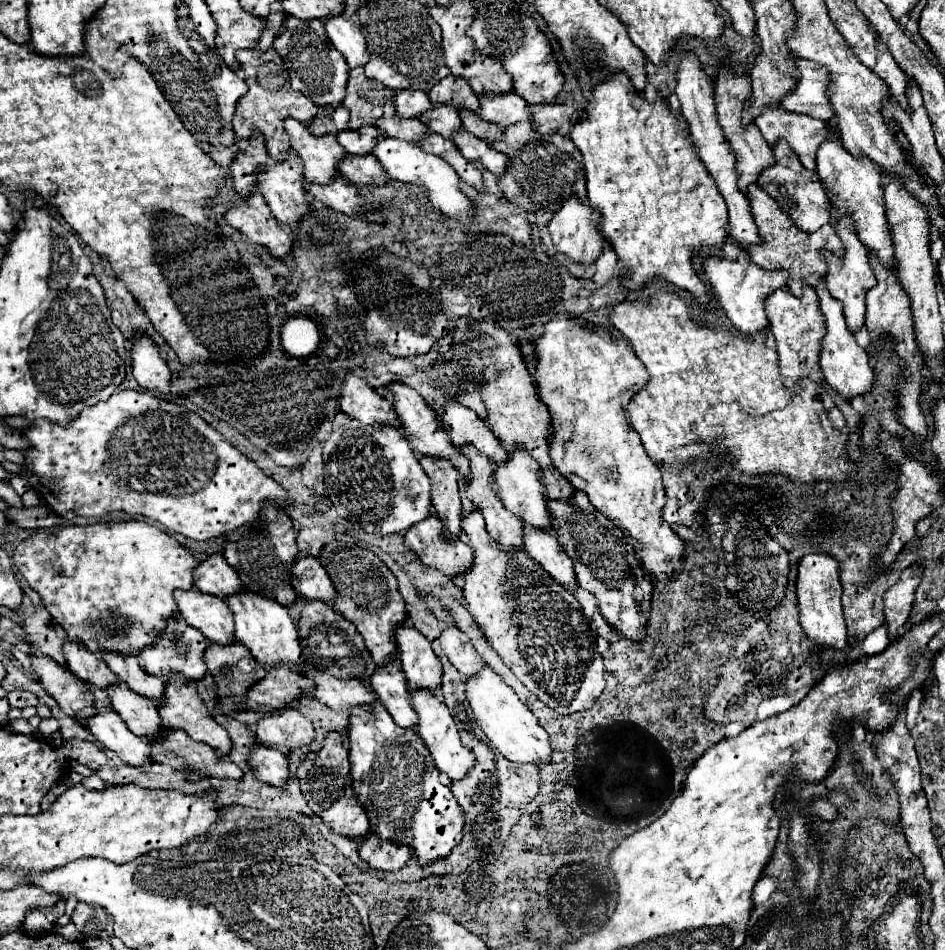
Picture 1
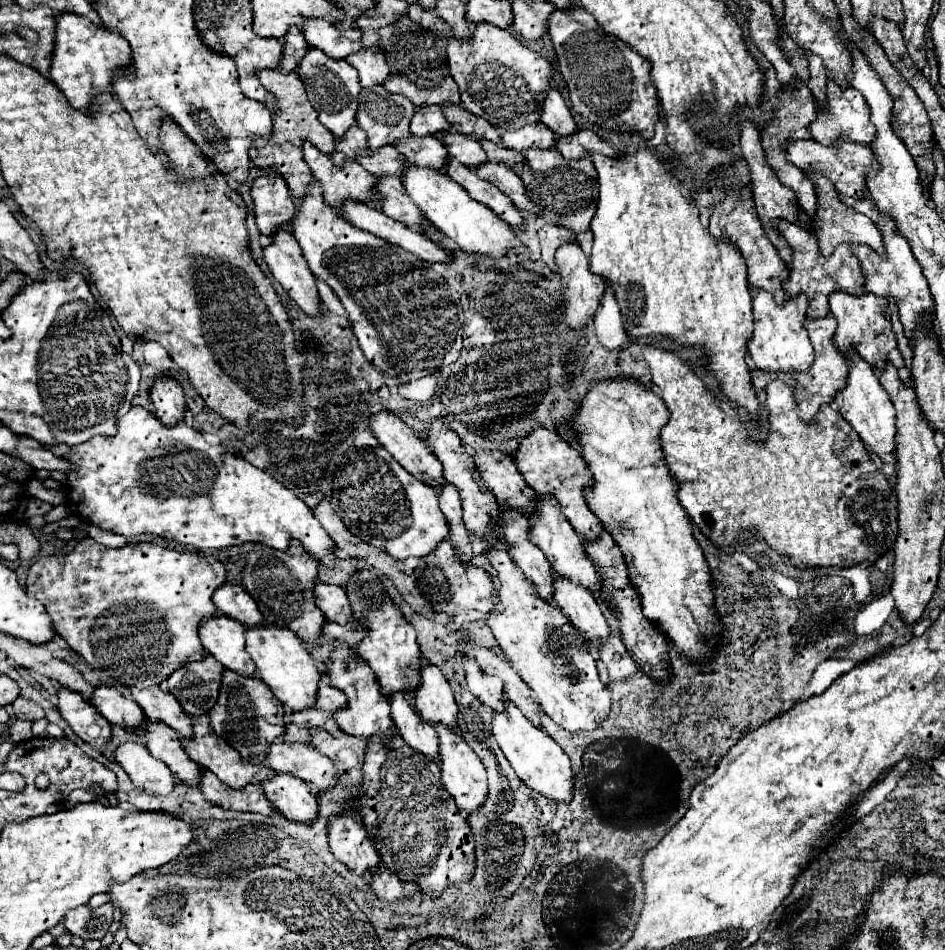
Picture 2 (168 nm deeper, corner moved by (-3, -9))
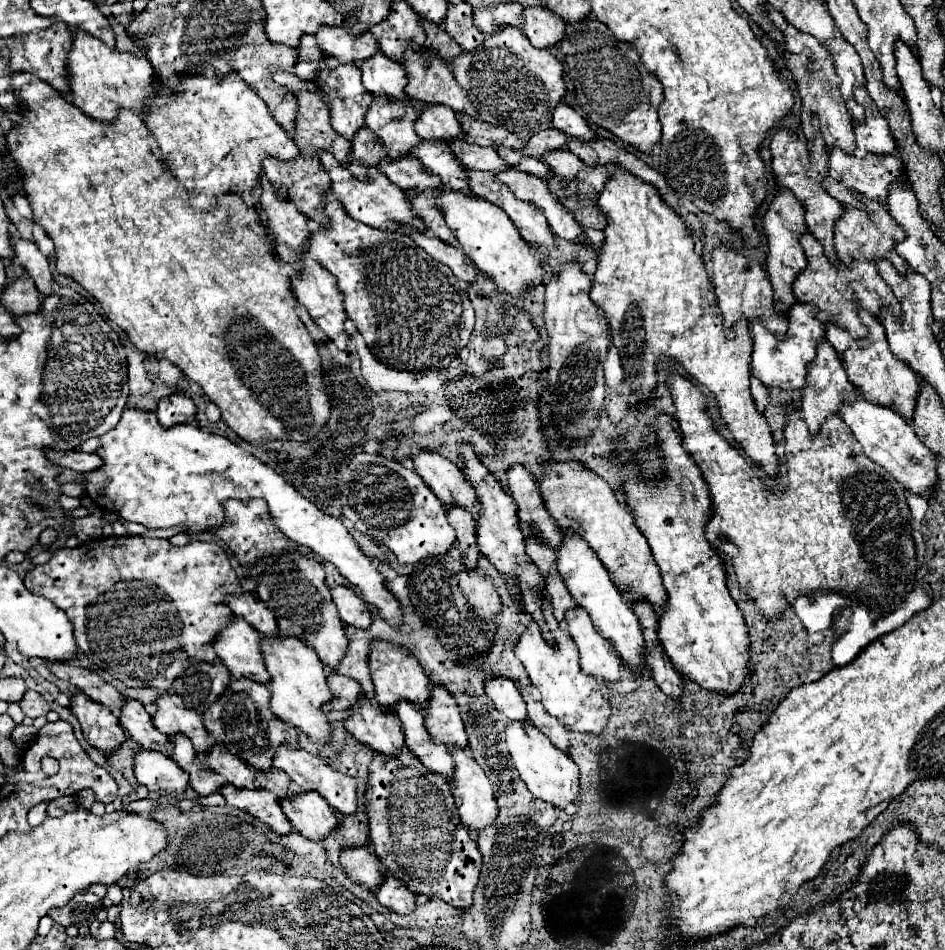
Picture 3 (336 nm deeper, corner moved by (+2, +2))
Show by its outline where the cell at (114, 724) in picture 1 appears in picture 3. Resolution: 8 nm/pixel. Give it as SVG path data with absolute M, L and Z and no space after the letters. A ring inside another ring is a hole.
M140 750L134 756L134 774L140 784L144 784L150 792L158 792L164 796L180 796L188 790L188 776L178 764L150 750Z

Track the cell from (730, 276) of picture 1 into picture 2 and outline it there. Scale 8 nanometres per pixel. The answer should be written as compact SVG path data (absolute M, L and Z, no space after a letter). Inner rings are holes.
M751 289L753 295L753 335L747 343L755 365L765 371L807 371L813 363L813 347L803 327L807 297L803 293L787 297L785 303L775 303L773 295L763 289Z

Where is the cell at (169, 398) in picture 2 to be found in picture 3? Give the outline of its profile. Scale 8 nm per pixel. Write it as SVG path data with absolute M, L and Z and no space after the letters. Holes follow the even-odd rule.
M172 394L160 400L156 416L164 428L172 428L174 424L190 424L194 422L196 406L186 394Z

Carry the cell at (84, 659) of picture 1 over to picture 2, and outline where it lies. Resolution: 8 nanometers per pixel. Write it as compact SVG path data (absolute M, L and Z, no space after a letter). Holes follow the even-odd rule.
M99 685L99 687L95 687L91 703L99 709L99 713L109 723L121 725L121 727L125 727L129 731L133 731L133 727L145 723L143 709L133 699L121 695L121 691L115 685Z

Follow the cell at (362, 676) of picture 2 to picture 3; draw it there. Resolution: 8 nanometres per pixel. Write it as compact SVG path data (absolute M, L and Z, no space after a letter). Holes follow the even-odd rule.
M368 698L360 700L352 708L352 716L344 722L346 730L374 752L386 756L398 756L404 748L402 722L396 714L384 714L382 708L374 708Z

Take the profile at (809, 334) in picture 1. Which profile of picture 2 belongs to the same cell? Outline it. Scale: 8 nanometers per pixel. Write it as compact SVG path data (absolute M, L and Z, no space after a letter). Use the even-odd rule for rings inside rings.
M825 315L821 319L805 319L805 329L809 331L809 339L813 343L815 349L815 361L809 367L809 371L797 371L795 373L795 401L799 405L799 417L803 421L811 421L817 413L817 409L825 403L829 403L835 393L845 387L845 377L847 377L847 361L845 357L839 353L839 349L835 347L833 335L835 335L835 327L837 321L833 319L833 315Z

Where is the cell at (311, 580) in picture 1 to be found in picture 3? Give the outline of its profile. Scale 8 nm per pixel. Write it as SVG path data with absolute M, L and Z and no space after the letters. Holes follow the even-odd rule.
M336 586L332 590L332 598L334 598L334 604L338 606L340 618L348 626L368 628L372 624L372 614L370 614L366 602L362 598L358 598L352 588L348 588L348 586Z

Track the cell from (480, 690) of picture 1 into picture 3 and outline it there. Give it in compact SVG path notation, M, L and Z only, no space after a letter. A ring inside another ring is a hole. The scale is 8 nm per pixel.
M520 722L508 724L506 744L508 744L508 750L510 750L510 756L514 760L516 770L520 772L520 776L526 782L528 790L536 798L540 798L540 800L544 800L552 806L558 806L566 814L576 814L578 812L578 796L580 796L578 766L574 764L574 760L568 754L558 750L548 740L548 736L542 734L536 726L520 724Z

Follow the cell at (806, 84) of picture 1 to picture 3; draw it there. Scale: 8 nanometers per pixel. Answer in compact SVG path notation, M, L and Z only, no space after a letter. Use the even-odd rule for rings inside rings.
M854 88L854 96L856 102L860 106L864 106L866 110L866 122L864 124L856 124L854 132L856 132L856 158L862 158L866 154L894 154L896 152L896 142L892 138L888 120L878 112L878 108L874 106L874 100L868 96L866 88Z

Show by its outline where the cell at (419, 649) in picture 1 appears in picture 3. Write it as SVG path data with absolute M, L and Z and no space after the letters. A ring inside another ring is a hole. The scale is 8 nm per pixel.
M432 686L430 708L426 710L424 724L438 744L444 744L448 748L464 748L468 744L458 704L442 686Z

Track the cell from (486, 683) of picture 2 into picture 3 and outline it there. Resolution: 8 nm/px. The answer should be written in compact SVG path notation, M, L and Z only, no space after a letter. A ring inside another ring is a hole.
M506 678L486 680L486 694L492 698L496 708L504 716L508 716L514 722L530 724L528 714L526 714L526 702L512 680L506 680Z

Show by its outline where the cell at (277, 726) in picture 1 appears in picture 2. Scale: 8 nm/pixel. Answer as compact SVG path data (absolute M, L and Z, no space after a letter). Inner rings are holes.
M275 741L269 747L267 763L273 771L291 773L303 781L311 781L317 789L331 789L337 779L331 759L319 753L311 743Z

